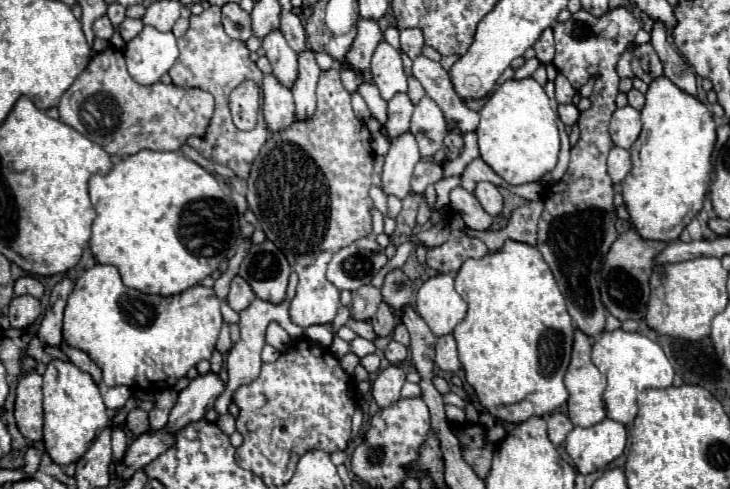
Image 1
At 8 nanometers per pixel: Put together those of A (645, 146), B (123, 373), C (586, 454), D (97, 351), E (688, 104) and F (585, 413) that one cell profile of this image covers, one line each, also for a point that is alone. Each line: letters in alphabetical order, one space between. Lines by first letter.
A E
B D
C
F

